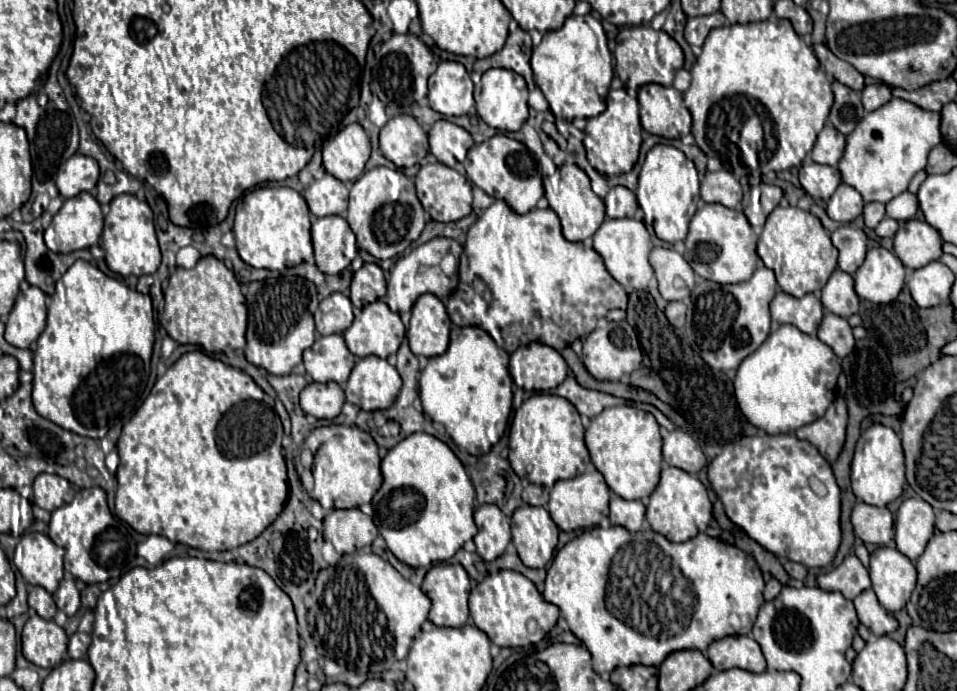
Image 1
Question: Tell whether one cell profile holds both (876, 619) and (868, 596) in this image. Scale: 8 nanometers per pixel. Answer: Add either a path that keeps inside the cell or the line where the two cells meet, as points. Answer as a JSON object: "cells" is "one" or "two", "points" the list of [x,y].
{"cells":"one","points":[[868,608]]}

